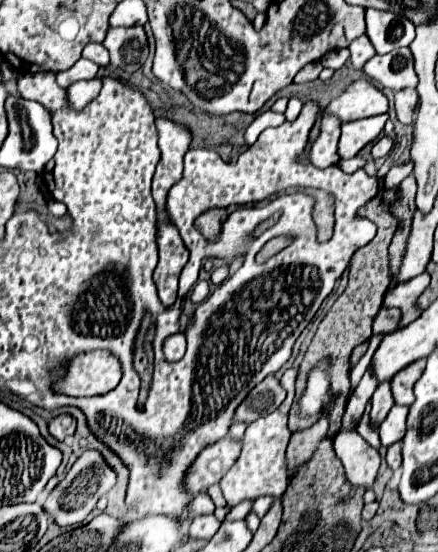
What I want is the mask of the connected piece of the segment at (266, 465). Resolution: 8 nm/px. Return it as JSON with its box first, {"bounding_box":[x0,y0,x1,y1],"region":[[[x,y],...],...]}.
{"bounding_box":[219,366,297,506],"region":[[[291,366],[285,370],[285,374],[281,378],[281,386],[287,390],[285,402],[269,416],[263,416],[247,426],[245,436],[243,436],[241,456],[219,482],[229,506],[237,506],[243,500],[255,500],[259,496],[281,496],[285,492],[285,488],[287,488],[285,448],[287,448],[287,442],[291,436],[291,430],[287,428],[287,416],[289,416],[289,408],[295,398],[295,376],[297,376],[297,366]]]}

